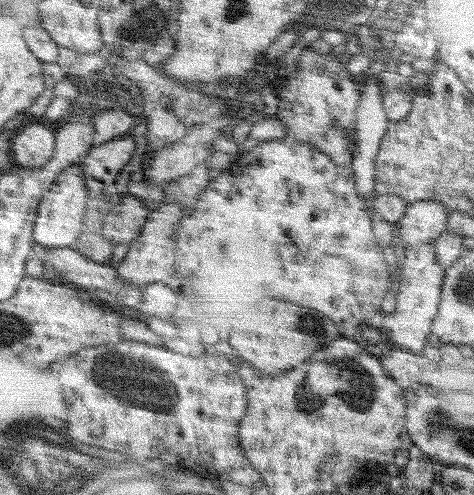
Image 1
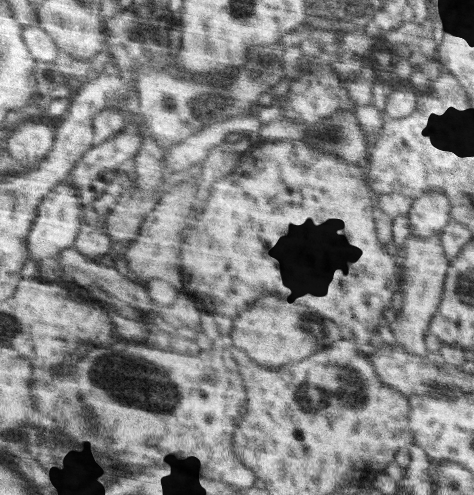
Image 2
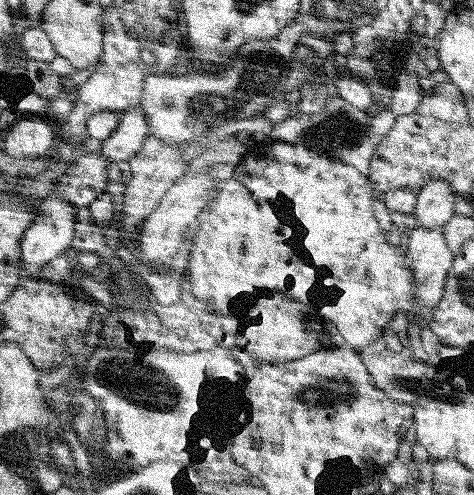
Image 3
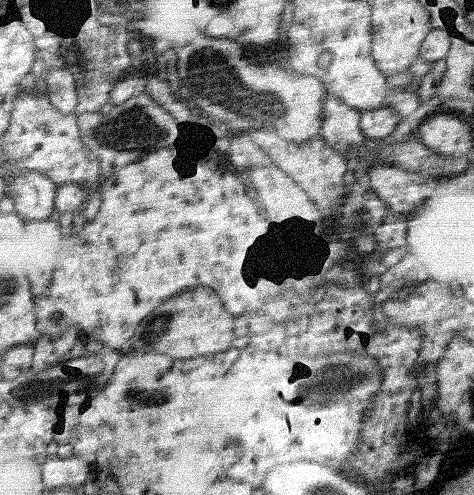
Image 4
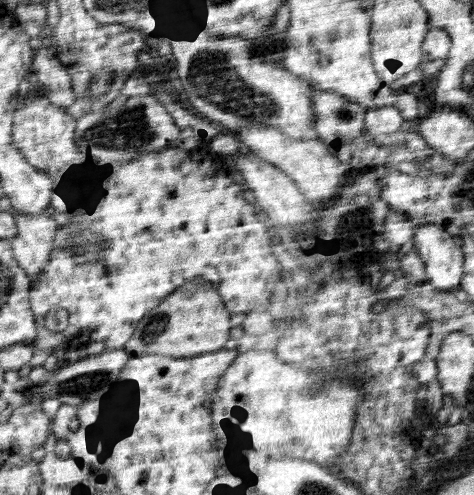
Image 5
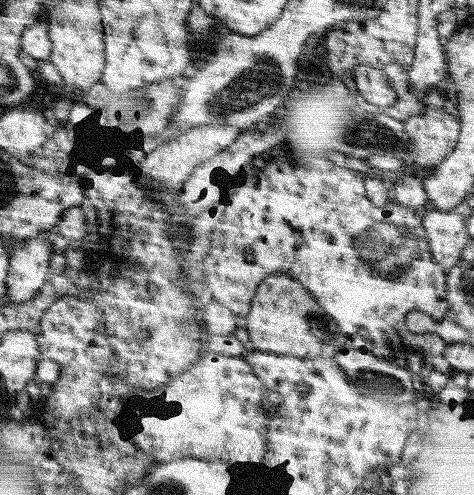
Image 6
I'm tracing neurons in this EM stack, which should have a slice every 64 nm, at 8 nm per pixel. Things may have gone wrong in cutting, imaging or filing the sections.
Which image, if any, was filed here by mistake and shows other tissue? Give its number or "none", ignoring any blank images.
none

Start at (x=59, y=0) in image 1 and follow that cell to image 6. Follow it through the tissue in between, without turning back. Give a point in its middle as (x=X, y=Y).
(x=79, y=51)

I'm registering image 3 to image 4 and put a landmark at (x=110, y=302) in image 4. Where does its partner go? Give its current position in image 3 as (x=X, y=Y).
(x=363, y=302)

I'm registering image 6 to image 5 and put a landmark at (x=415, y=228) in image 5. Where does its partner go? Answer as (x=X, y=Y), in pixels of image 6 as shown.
(x=58, y=228)

